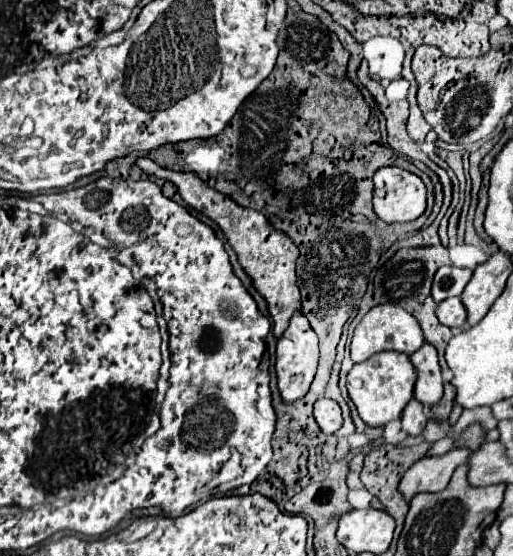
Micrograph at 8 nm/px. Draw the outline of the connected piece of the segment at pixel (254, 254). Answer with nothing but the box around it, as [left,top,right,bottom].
[137,158,301,340]

